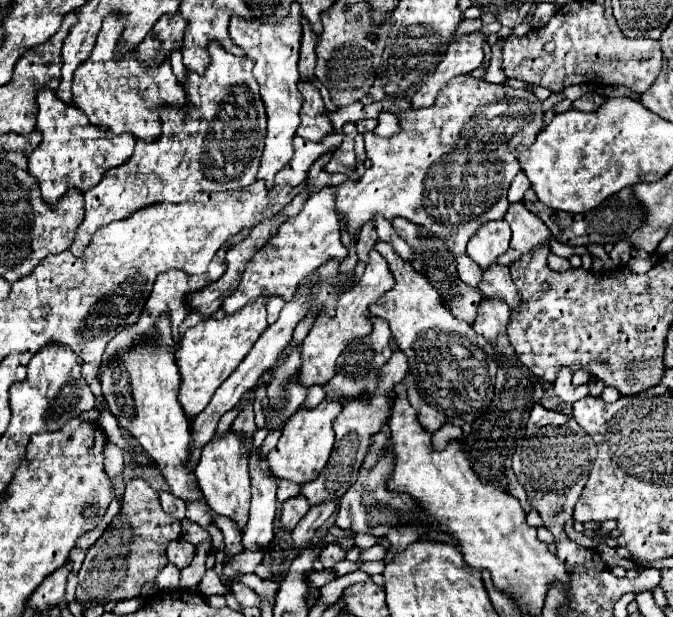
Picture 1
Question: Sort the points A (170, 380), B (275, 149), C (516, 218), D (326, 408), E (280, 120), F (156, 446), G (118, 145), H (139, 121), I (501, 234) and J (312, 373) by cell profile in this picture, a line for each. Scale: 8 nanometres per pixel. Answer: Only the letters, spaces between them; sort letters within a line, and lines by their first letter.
A F
B E
C
D
G
H
I
J

